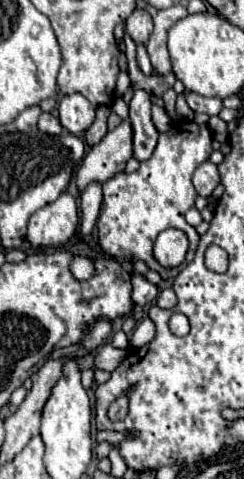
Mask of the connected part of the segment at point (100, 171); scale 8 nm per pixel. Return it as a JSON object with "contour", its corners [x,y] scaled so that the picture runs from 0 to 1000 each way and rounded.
{"contour":[[[504,253],[480,269],[447,273],[414,299],[381,303],[365,319],[340,328],[324,357],[316,357],[316,390],[340,399],[365,382],[430,382],[480,361],[504,361],[520,324],[537,332],[545,307],[537,307],[537,261],[529,253]]]}

